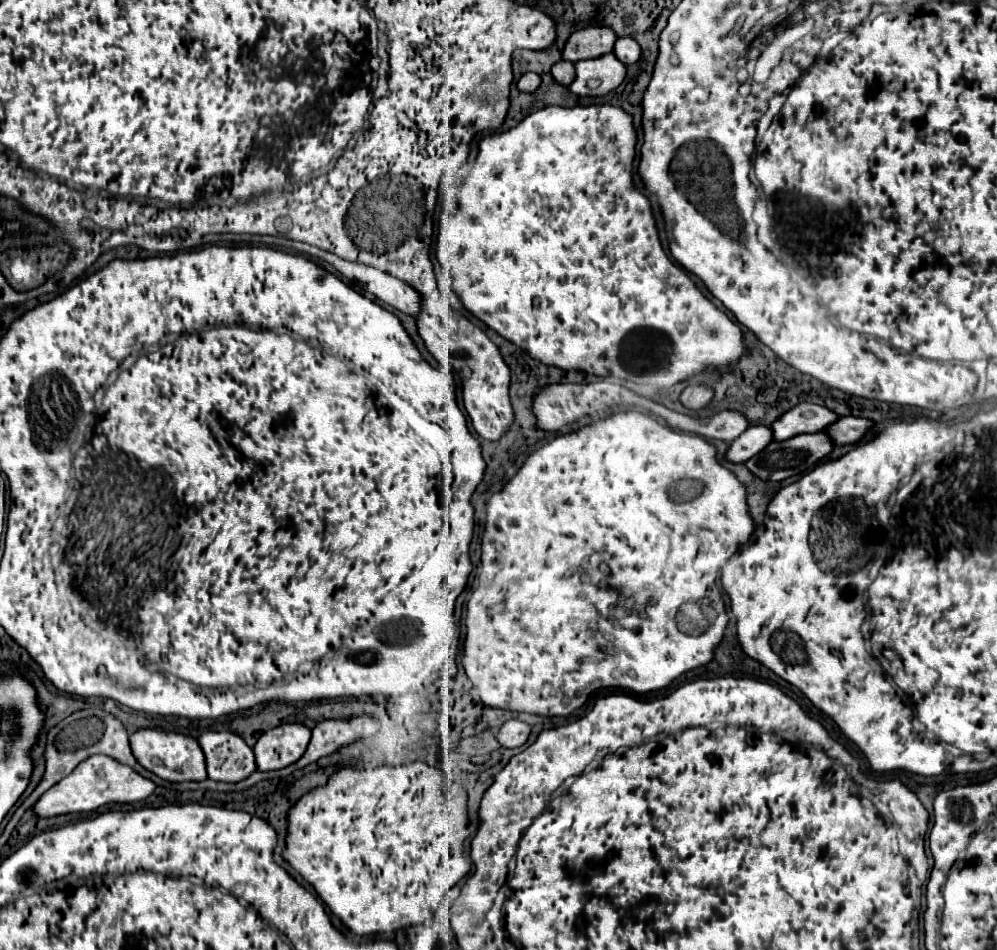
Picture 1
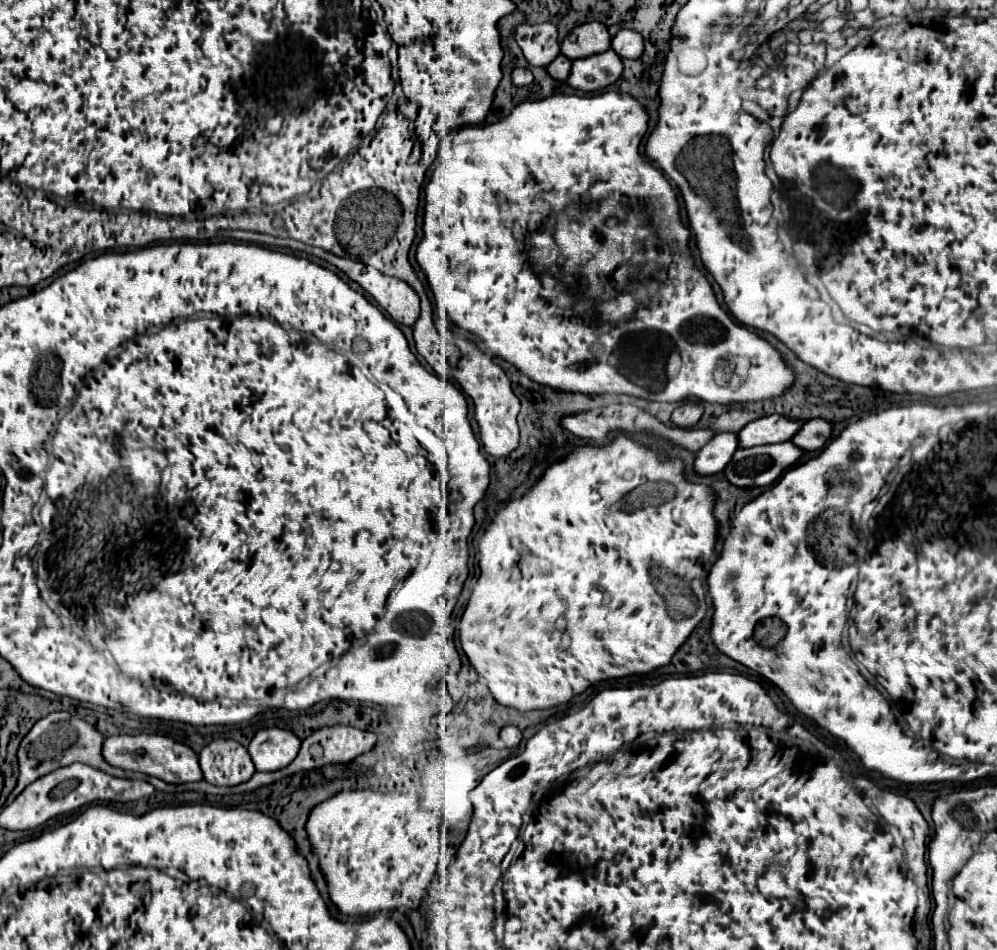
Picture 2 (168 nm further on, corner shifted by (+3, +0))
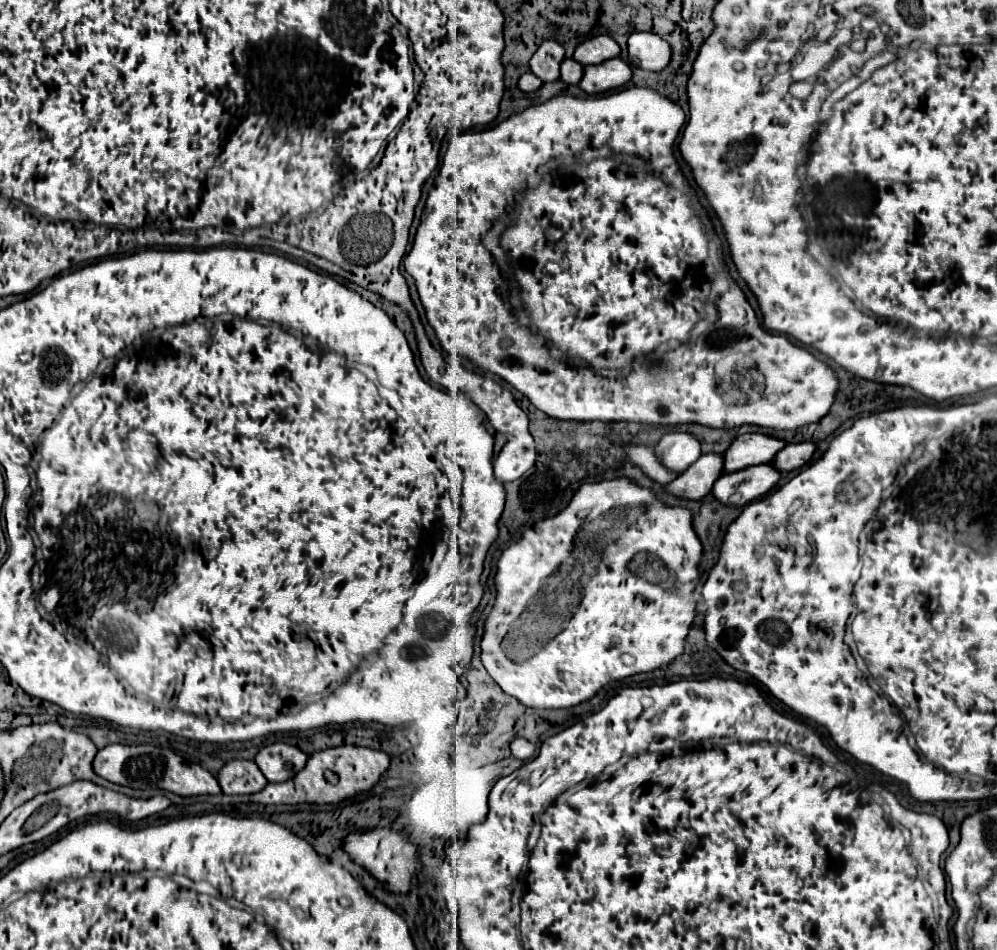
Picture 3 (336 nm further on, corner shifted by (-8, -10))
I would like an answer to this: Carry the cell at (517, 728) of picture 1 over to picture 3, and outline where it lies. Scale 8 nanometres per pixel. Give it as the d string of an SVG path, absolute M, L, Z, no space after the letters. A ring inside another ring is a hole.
M516 738L516 740L510 744L510 748L512 748L512 756L514 756L514 758L528 760L528 758L534 756L534 744L528 742L528 740L524 740L524 738Z

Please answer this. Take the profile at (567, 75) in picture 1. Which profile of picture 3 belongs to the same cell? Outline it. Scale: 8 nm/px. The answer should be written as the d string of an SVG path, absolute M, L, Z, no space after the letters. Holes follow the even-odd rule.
M566 58L560 66L560 80L566 84L578 84L582 78L584 66L580 62L576 62L574 58Z

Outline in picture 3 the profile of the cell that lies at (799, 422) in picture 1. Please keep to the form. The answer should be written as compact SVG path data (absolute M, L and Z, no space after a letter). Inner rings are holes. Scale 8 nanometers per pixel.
M740 434L730 444L730 448L722 452L724 474L732 474L748 466L768 464L782 446L784 446L782 440L764 434Z

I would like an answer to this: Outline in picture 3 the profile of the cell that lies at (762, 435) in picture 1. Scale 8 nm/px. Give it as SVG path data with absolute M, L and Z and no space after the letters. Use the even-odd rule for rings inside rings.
M704 454L688 470L684 470L670 484L666 484L664 490L676 498L700 500L712 490L712 484L720 476L722 476L720 454Z

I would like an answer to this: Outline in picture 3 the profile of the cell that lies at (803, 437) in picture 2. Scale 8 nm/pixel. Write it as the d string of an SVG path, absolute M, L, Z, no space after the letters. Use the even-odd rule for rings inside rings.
M812 442L788 444L772 458L770 464L780 472L792 472L792 470L798 470L800 466L804 466L812 458L812 452L814 452Z

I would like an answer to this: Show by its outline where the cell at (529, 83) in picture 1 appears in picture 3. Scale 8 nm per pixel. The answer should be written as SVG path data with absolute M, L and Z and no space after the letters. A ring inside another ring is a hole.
M532 72L522 74L520 80L518 80L518 88L520 88L522 92L536 92L540 86L542 86L540 78L536 78Z

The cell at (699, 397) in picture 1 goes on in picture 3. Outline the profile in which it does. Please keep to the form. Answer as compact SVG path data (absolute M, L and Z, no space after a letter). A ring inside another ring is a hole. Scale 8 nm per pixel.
M670 432L654 448L656 458L668 472L684 472L700 458L700 442L692 434Z

